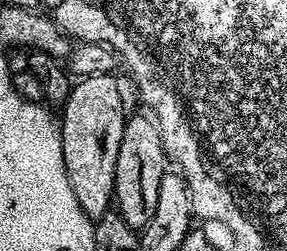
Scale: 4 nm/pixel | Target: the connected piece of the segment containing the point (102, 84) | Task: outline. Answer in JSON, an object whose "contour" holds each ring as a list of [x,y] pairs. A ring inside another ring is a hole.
{"contour":[[[111,73],[81,77],[68,91],[68,99],[62,104],[64,115],[59,115],[62,136],[62,156],[66,164],[66,176],[74,197],[82,212],[90,219],[109,213],[114,206],[116,193],[116,165],[118,144],[122,144],[122,132],[126,121],[124,98],[120,86]]]}

